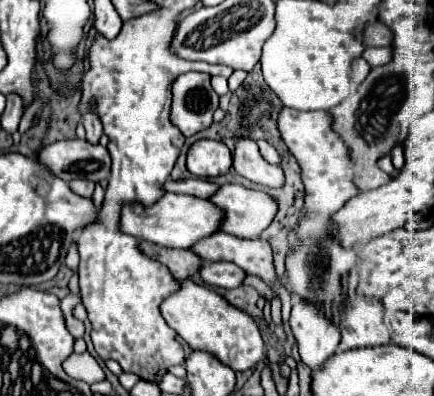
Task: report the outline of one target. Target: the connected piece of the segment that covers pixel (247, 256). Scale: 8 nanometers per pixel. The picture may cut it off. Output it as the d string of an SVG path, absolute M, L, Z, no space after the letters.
M212 233L212 237L204 237L204 241L200 241L200 245L194 245L192 251L196 255L200 255L202 261L230 261L236 263L240 269L244 269L246 273L254 273L260 279L264 279L268 285L272 285L276 281L276 273L272 267L272 251L270 245L262 239L238 239L234 235L228 233Z

